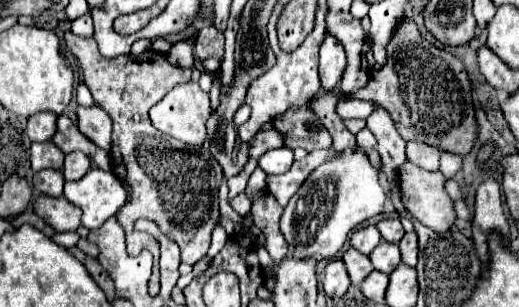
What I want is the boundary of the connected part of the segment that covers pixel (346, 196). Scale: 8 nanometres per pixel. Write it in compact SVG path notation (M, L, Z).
M355 147L317 167L281 215L279 227L289 243L289 255L297 259L331 259L343 247L347 233L383 211L385 197L387 193L379 183L379 171L367 161L365 149Z

